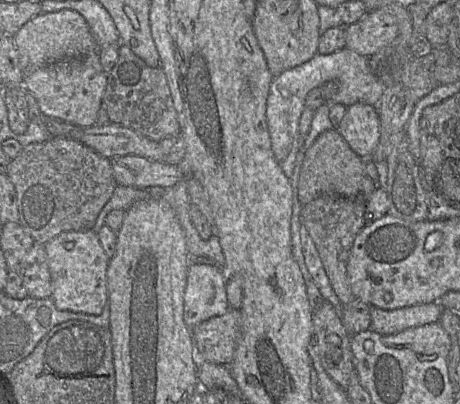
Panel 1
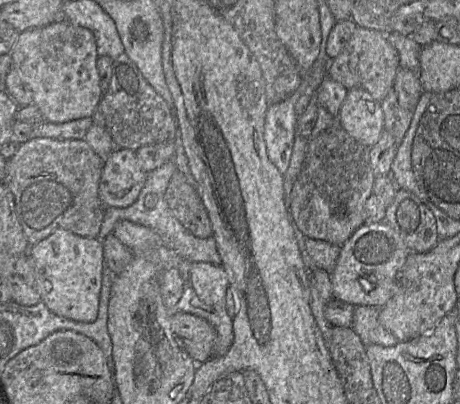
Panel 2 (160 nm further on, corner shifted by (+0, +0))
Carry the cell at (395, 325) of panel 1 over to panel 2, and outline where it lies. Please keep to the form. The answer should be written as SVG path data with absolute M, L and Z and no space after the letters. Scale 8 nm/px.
M355 306L351 328L358 334L365 347L381 345L391 347L398 340L379 322L380 308L371 306Z

